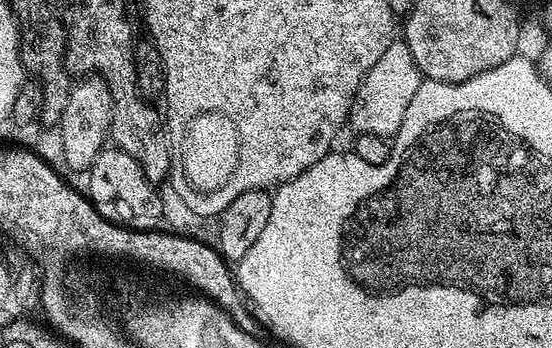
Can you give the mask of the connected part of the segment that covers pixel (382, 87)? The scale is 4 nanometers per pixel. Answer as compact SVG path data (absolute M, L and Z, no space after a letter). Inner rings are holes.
M392 40L389 48L385 48L385 56L381 56L381 60L369 68L363 83L359 85L349 115L350 129L355 129L356 135L372 134L388 140L394 139L395 133L401 128L401 120L405 120L405 108L409 108L409 100L417 96L420 81L419 69L406 41Z

